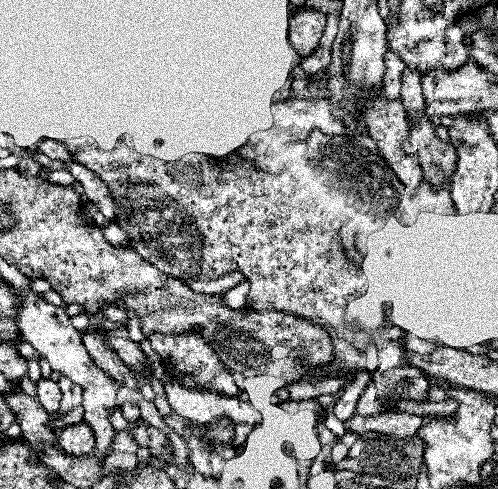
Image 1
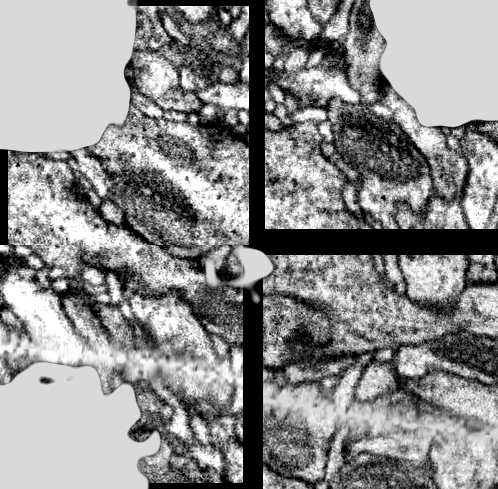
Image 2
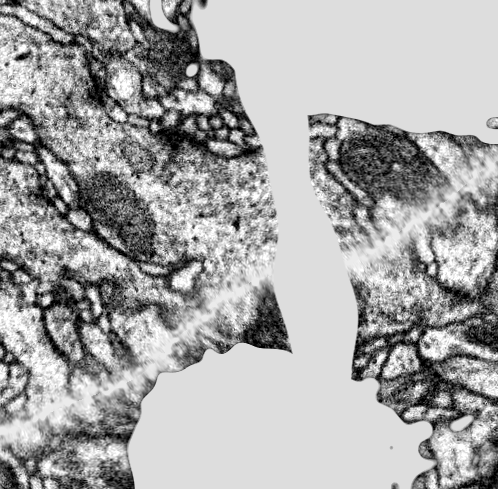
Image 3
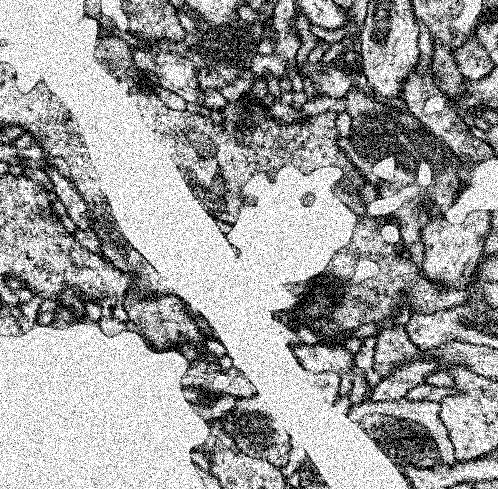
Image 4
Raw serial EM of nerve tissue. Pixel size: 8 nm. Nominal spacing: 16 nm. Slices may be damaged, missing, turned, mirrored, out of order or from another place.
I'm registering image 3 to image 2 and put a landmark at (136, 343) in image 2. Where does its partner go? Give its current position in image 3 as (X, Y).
(114, 359)

